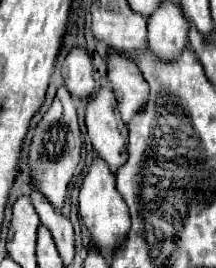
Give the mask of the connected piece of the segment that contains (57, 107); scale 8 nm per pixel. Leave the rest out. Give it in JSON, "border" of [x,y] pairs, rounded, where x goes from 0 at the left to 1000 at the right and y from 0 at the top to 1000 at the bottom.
{"border":[[[273,321],[264,358],[236,388],[236,403],[208,418],[208,433],[181,448],[162,478],[162,507],[134,552],[134,612],[144,612],[144,701],[208,724],[208,739],[264,776],[292,776],[310,687],[329,657],[347,649],[366,567],[375,567],[375,485],[356,455],[356,410],[338,388],[338,358],[301,321]]]}

